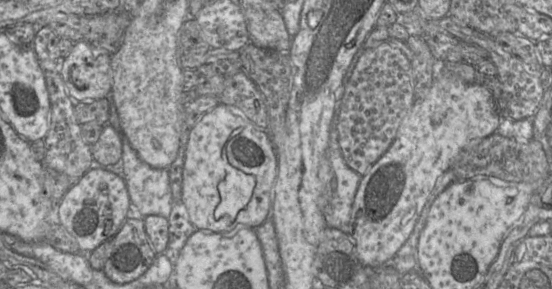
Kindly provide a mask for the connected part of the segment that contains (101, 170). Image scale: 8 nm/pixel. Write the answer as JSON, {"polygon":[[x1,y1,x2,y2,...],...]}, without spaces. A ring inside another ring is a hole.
{"polygon":[[94,165,57,204,57,221,76,239,80,252,88,254,119,231,128,217,131,204,124,178,105,167]]}

